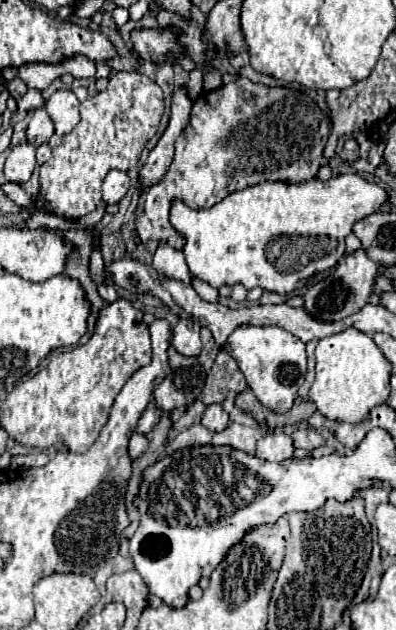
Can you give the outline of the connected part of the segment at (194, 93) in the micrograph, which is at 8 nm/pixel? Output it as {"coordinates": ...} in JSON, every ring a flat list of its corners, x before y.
{"coordinates":[[199,67,191,71,191,79,187,83,187,89,189,89,189,99,191,101,195,101,201,95,201,91,203,91,203,73,201,73]]}

